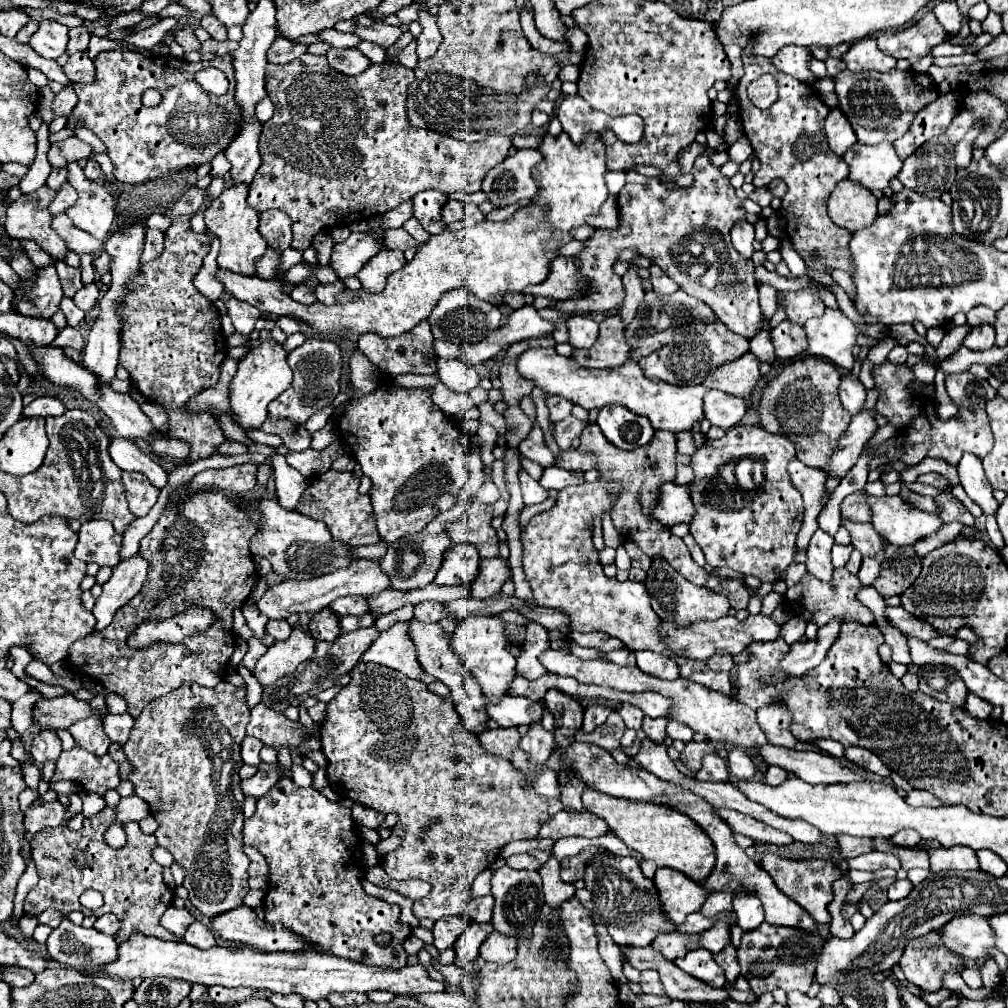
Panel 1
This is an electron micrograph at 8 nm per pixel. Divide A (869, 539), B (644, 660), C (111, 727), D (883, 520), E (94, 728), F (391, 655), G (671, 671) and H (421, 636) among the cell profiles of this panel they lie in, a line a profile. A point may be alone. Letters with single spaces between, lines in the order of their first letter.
A
B G
C
D
E
F
H

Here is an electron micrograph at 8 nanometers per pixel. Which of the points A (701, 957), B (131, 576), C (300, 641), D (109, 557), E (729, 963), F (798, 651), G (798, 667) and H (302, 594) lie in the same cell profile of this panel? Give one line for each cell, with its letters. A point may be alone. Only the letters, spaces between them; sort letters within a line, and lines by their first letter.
A
B
C
D
E
F G
H

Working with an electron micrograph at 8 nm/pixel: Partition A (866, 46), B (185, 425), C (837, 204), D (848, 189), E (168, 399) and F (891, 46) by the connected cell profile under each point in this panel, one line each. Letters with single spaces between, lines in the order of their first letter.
A
B E
C D
F

